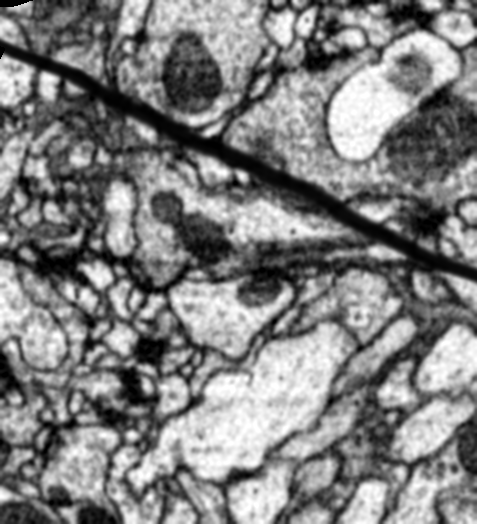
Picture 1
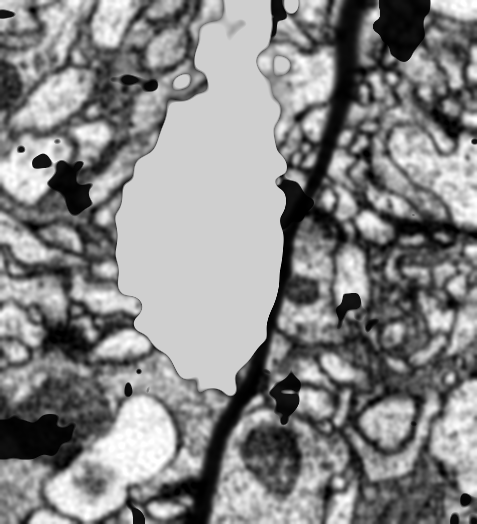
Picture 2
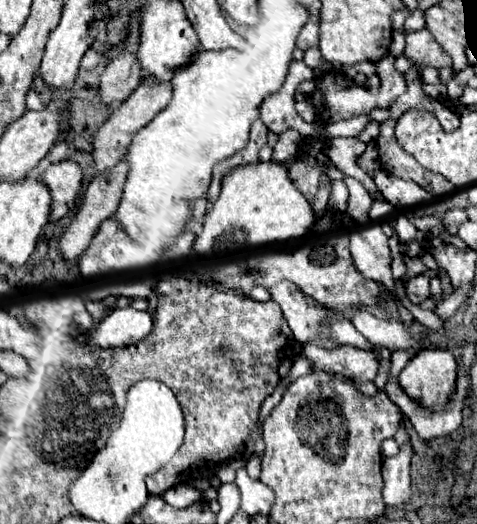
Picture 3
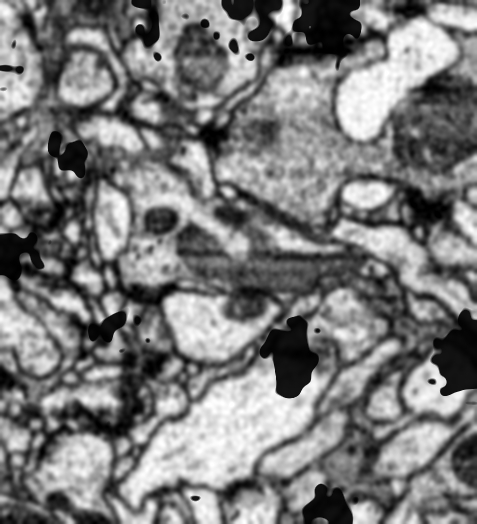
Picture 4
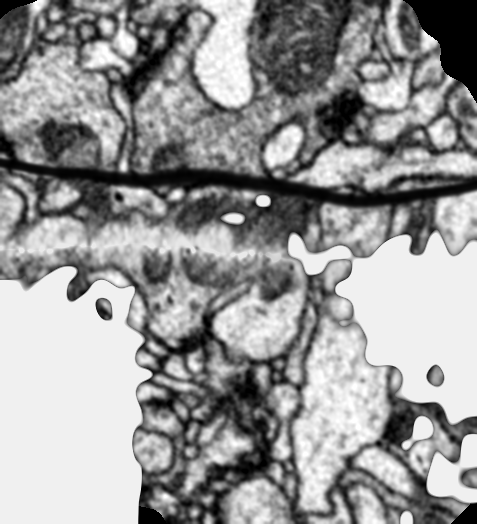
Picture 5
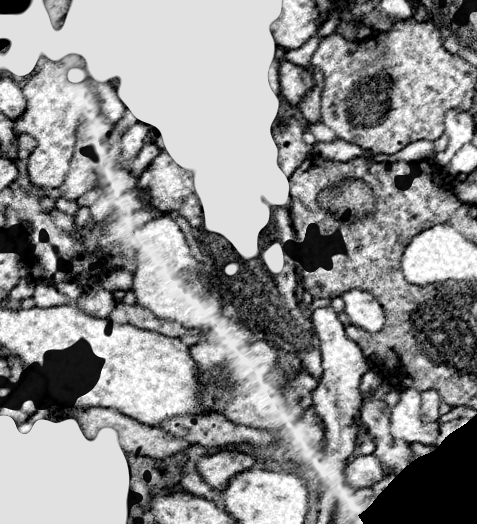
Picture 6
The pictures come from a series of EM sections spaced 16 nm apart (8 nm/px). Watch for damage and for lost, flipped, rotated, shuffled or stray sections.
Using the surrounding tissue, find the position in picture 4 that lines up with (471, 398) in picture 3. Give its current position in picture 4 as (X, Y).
(48, 54)

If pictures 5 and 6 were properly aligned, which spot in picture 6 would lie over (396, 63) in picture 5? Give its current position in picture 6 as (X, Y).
(437, 428)

